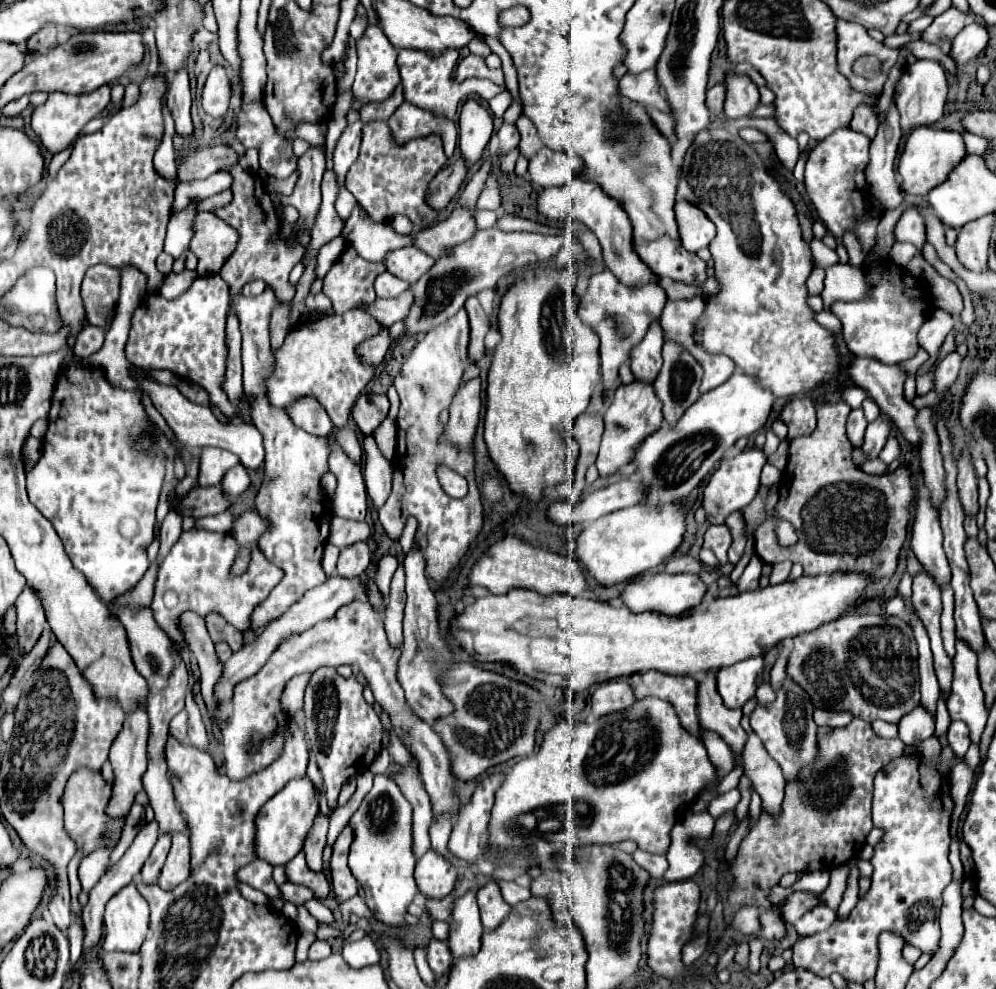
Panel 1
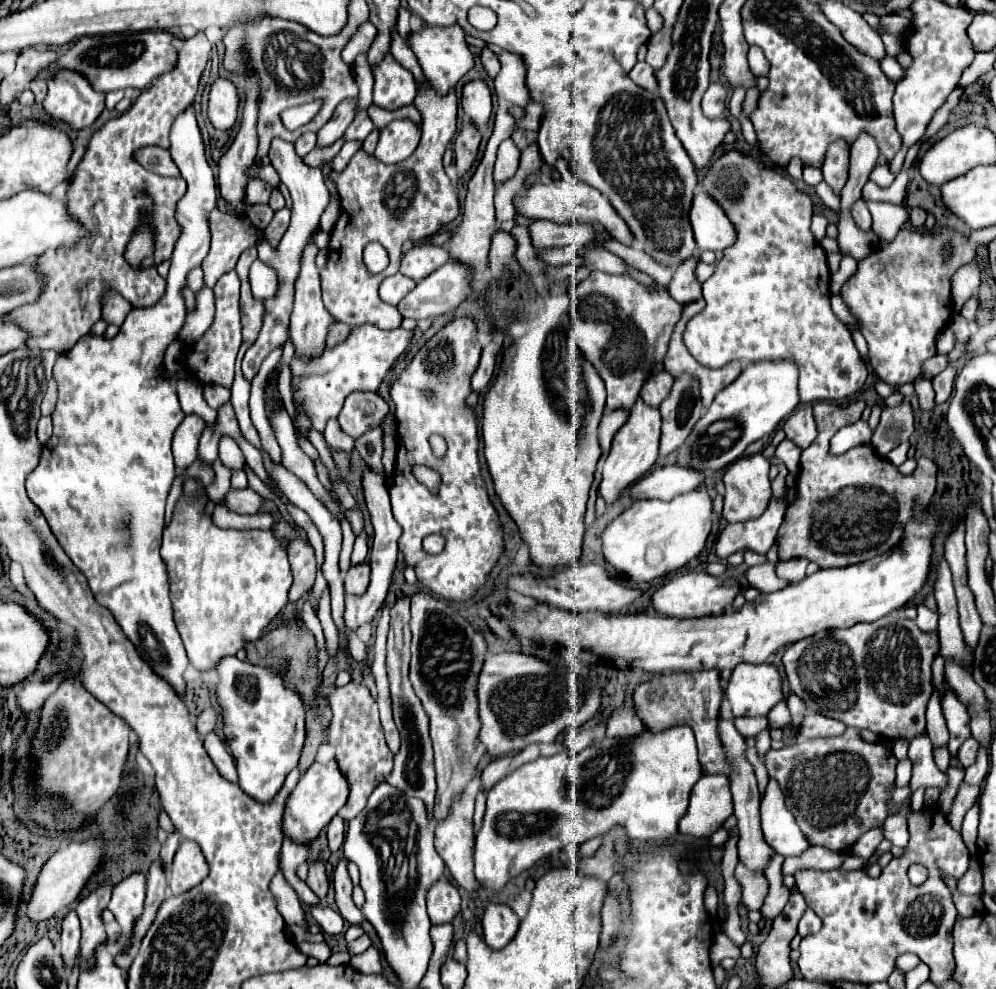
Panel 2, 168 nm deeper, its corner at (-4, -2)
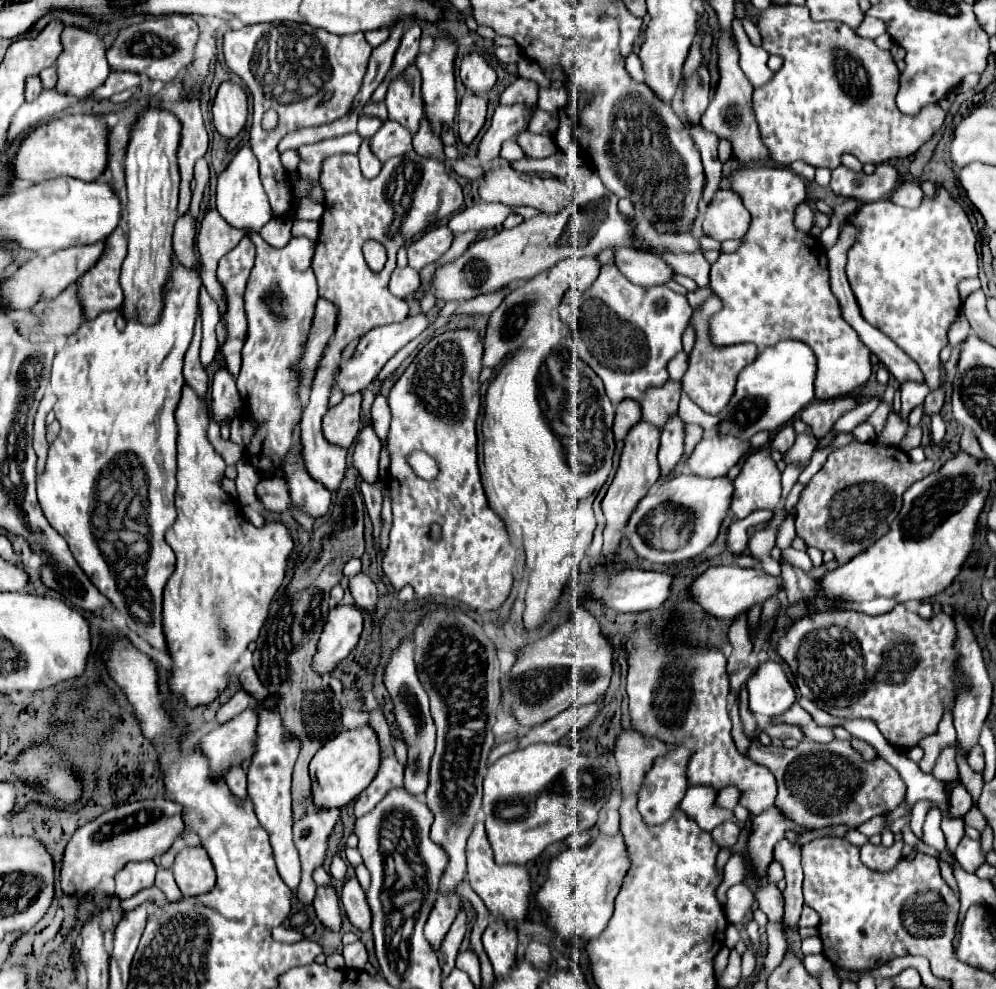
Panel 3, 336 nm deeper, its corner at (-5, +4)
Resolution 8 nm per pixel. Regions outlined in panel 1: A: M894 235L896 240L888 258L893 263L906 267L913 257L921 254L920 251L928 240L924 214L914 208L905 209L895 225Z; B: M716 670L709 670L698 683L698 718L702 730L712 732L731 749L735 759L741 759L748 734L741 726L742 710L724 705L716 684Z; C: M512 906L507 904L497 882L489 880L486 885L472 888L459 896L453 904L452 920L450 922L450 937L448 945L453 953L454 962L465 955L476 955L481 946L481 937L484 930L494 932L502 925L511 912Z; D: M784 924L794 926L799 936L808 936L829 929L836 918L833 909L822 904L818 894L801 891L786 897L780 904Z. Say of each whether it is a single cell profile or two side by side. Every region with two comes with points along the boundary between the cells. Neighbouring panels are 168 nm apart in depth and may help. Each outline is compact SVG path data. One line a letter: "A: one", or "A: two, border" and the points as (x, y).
A: two, border (895, 241), (908, 241), (920, 250)
B: one
C: two, border (478, 889), (476, 900), (479, 918), (484, 929)
D: two, border (822, 904), (810, 908), (794, 925)

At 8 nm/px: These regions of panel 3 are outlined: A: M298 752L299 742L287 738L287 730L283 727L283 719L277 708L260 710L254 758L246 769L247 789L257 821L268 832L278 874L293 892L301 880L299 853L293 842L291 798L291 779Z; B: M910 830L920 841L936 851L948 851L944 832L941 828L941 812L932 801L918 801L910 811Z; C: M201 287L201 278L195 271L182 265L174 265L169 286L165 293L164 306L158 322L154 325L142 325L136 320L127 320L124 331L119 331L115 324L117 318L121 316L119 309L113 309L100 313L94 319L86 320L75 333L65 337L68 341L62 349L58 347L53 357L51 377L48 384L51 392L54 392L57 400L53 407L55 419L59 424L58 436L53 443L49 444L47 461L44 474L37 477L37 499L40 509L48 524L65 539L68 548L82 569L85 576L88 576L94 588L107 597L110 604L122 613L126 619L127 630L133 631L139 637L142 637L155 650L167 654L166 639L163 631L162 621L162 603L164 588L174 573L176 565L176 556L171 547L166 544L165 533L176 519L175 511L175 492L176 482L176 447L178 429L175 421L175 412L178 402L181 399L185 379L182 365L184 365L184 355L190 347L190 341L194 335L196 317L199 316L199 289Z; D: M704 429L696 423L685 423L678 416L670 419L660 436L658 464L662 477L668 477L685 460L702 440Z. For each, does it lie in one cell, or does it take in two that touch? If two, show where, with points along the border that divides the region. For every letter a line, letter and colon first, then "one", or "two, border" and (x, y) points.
A: one
B: two, border (935, 807), (924, 817), (921, 828), (921, 840)
C: one
D: two, border (685, 423), (682, 437), (682, 458), (684, 460)

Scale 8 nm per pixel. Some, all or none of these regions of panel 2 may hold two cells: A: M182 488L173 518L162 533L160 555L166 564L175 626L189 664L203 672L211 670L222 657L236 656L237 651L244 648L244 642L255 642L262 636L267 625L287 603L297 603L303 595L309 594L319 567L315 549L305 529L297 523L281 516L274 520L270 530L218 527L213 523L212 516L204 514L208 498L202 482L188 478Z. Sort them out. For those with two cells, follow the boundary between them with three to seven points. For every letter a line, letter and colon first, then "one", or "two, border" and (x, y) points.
A: two, border (270, 530), (284, 545), (293, 576), (287, 591), (288, 602)

